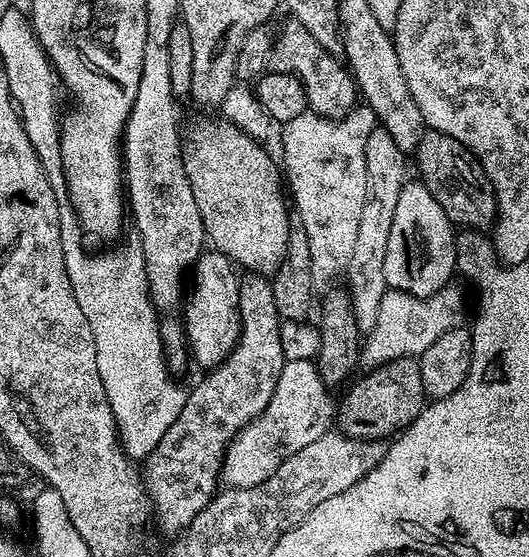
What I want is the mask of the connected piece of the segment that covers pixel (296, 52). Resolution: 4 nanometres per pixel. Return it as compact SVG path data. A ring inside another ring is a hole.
M288 19L281 27L280 34L275 34L267 68L273 73L295 73L306 91L309 110L319 113L321 117L343 119L357 108L356 80L346 68L345 62L337 54L324 49L322 43L314 39L312 32L299 25L295 19Z

